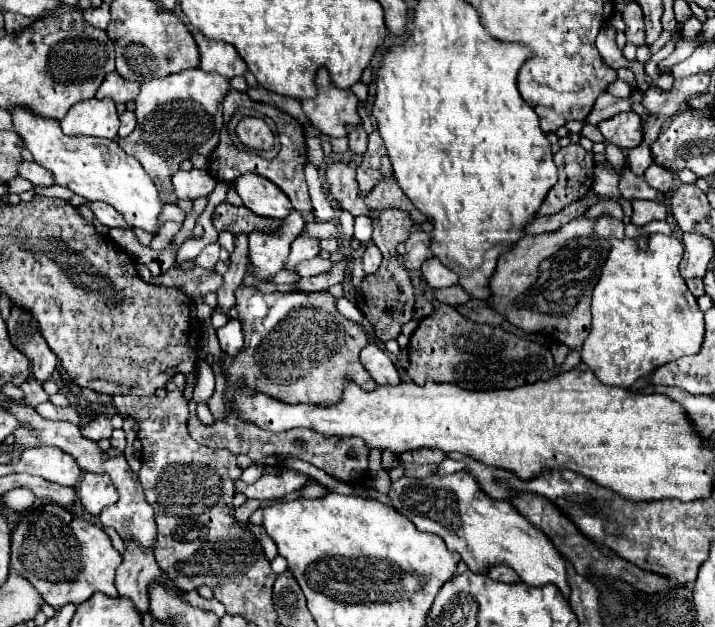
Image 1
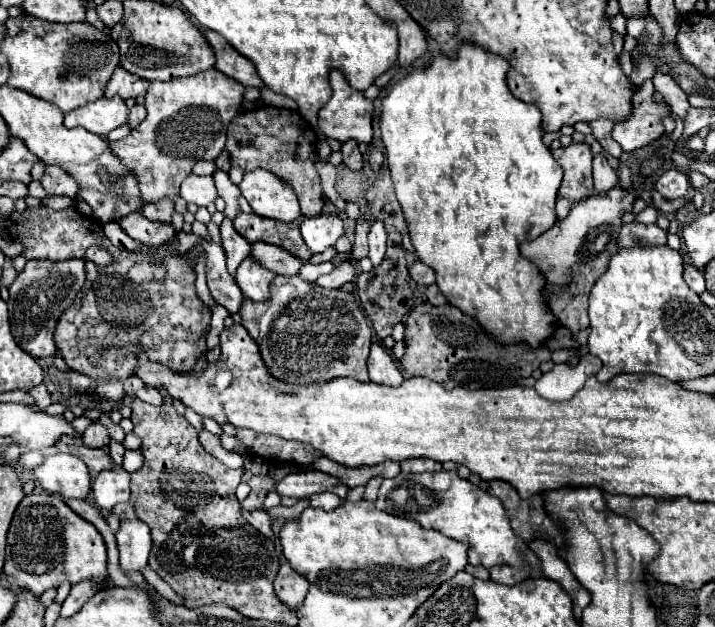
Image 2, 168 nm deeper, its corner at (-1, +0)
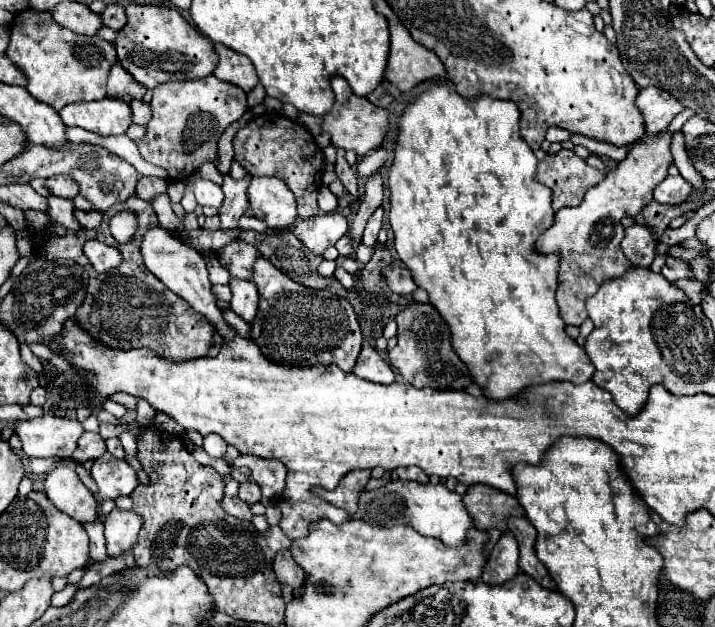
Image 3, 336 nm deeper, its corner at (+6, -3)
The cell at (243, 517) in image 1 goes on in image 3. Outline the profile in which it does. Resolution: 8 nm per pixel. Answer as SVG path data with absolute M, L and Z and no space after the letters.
M242 482L240 484L240 490L238 490L238 496L248 502L248 504L256 504L262 500L262 494L260 494L260 486L256 482Z

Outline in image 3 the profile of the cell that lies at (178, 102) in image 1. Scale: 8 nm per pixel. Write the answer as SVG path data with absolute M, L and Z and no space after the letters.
M216 76L202 80L170 80L154 88L152 96L152 120L148 132L138 140L140 156L156 166L168 170L172 180L184 180L192 176L204 162L214 162L216 142L222 132L248 110L246 92L230 82L222 82Z

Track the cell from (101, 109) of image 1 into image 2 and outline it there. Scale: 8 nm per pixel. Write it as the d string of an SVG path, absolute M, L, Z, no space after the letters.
M101 97L65 115L65 127L83 127L89 133L107 137L113 129L127 123L129 109L121 97Z

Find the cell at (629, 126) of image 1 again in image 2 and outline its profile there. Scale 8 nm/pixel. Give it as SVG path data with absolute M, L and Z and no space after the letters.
M651 80L643 81L641 91L633 95L631 115L615 123L611 137L623 147L623 151L635 151L639 147L645 147L647 143L659 139L665 133L661 117L669 115L669 107L655 103L653 93L655 87Z

